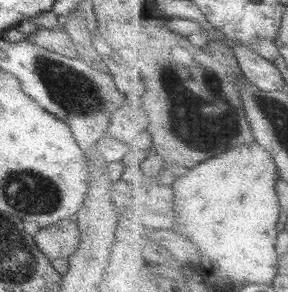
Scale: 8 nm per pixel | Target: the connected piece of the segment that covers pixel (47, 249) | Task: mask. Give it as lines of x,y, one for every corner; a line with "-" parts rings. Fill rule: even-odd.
64,222
64,230
56,230
56,226
40,228
34,232
34,242
38,249
49,259
62,257
70,258
80,244
80,232
76,224

